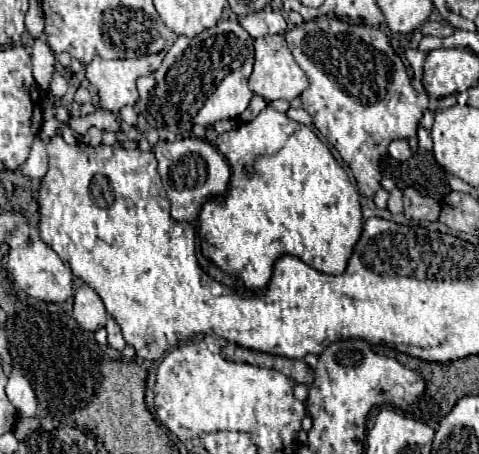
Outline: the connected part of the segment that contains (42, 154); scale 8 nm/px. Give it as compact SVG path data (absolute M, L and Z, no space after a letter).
M40 137L34 139L32 143L32 151L30 157L26 159L26 163L22 165L22 173L30 179L42 179L44 173L48 169L48 157L46 157L46 147L40 141Z

